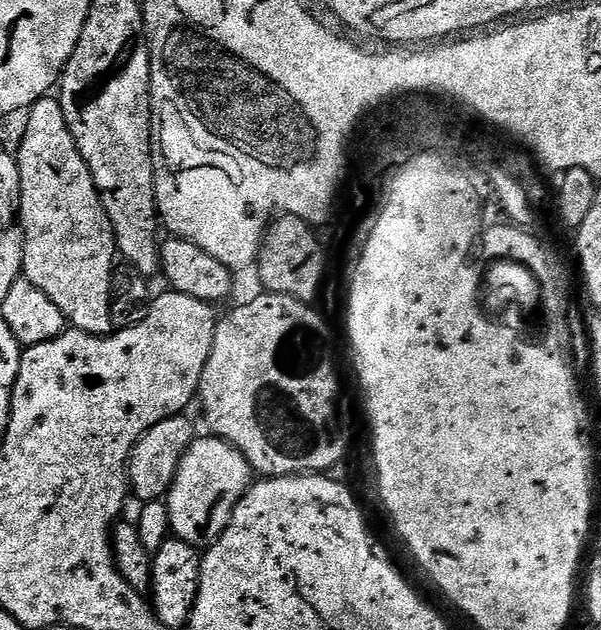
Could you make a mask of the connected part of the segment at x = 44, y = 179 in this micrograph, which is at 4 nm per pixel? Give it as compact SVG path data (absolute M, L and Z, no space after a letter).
M59 98L39 99L26 112L24 140L16 155L20 167L20 228L24 231L23 278L34 281L75 330L91 335L110 335L114 330L112 313L112 272L118 263L116 238L106 217L106 209L100 200L100 190L94 185L90 169L81 157L66 125L66 113L62 113Z

